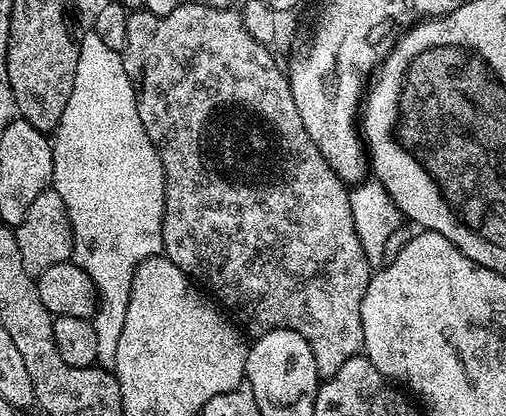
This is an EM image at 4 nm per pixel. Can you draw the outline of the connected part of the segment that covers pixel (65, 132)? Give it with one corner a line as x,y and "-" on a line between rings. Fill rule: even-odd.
92,31
83,33
79,42
79,65
75,69
75,81
71,89
71,97
67,97
67,109
63,109
63,117
57,122
57,129
52,136
53,144
53,181
52,190
63,197
63,205
67,205
67,217
71,221
73,230
73,254
72,262
91,277
91,281
97,290
97,314
92,316
91,322
95,329
95,349
97,350
97,363
106,369
115,368
115,353
119,349
119,333
123,333
123,325
127,321
127,305
131,297
131,285
133,274
136,273
138,265
151,257
162,254
163,251
163,213
165,212
165,170
159,161
159,155
155,145
147,137
143,125
139,121
139,109
137,108
137,94
133,92
133,82
127,77
120,52
108,49
107,45

